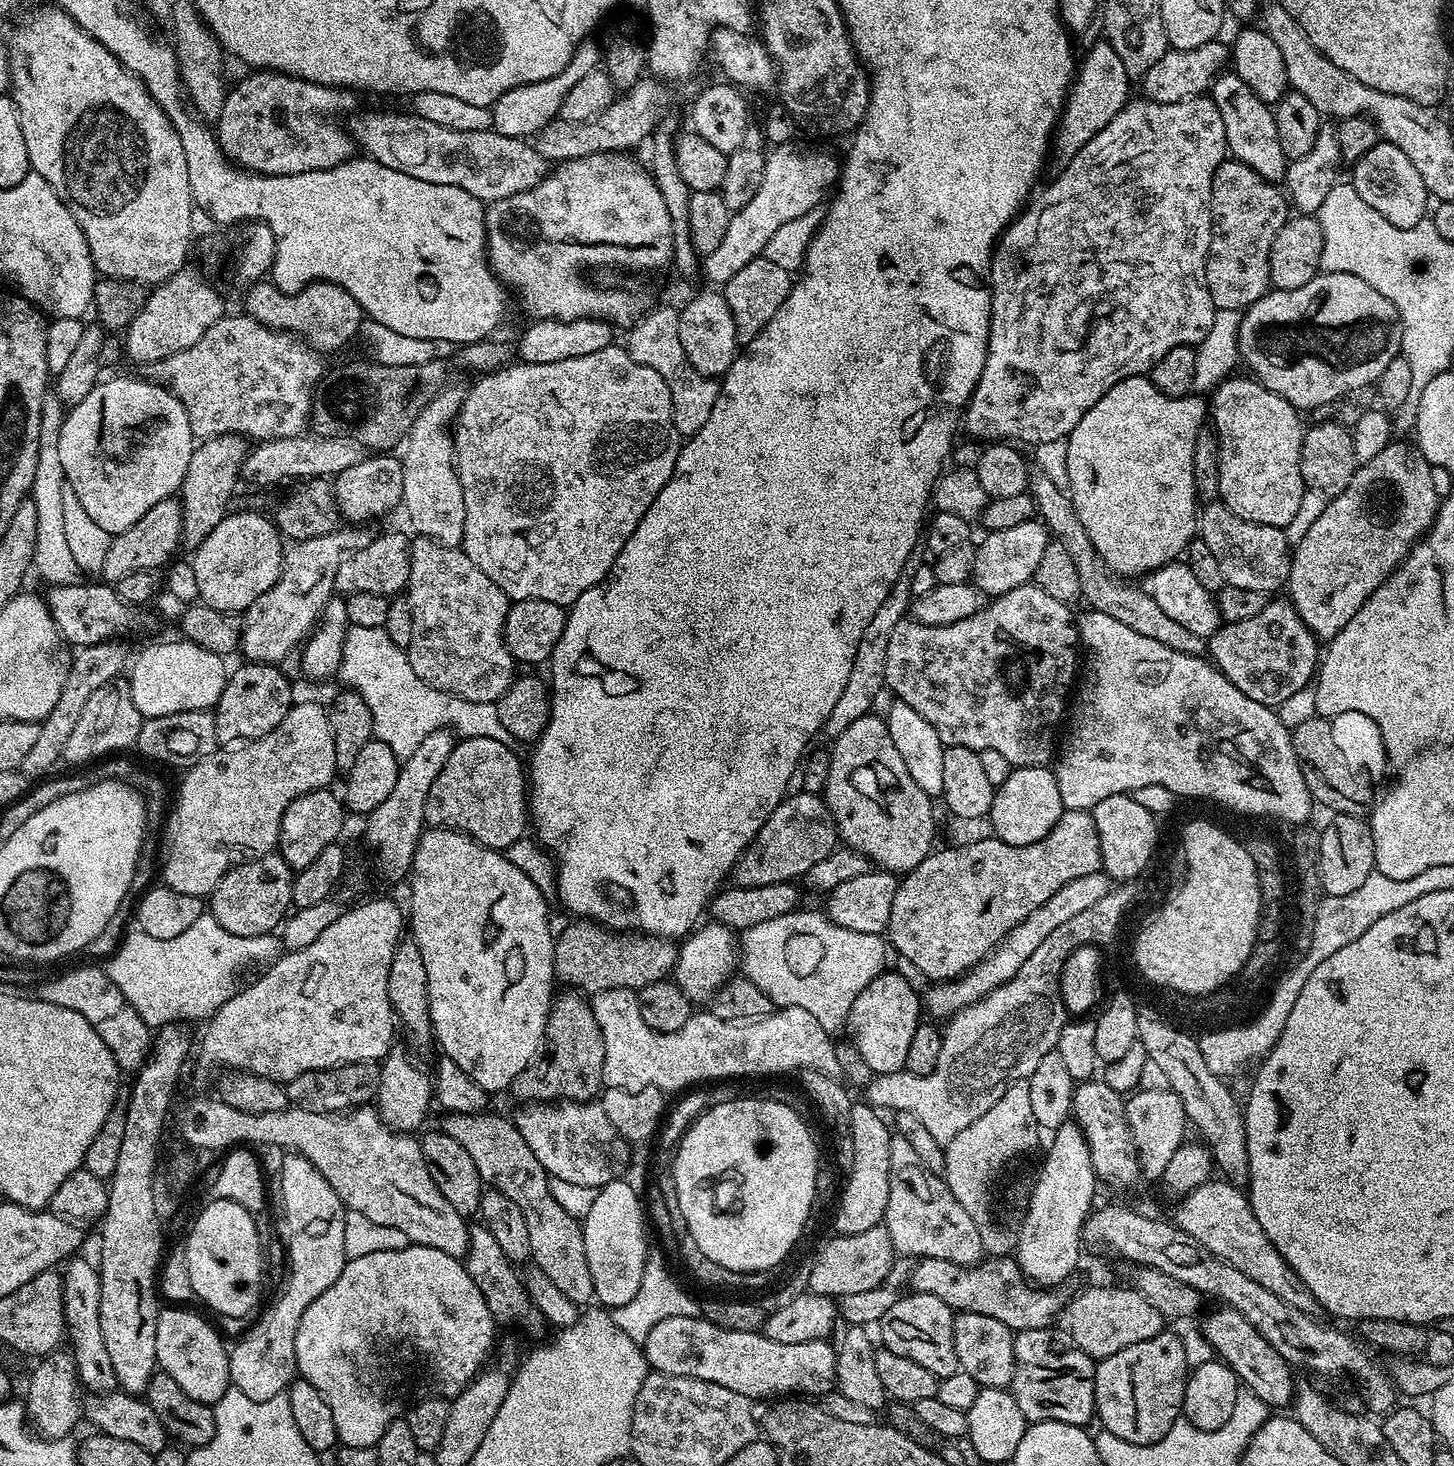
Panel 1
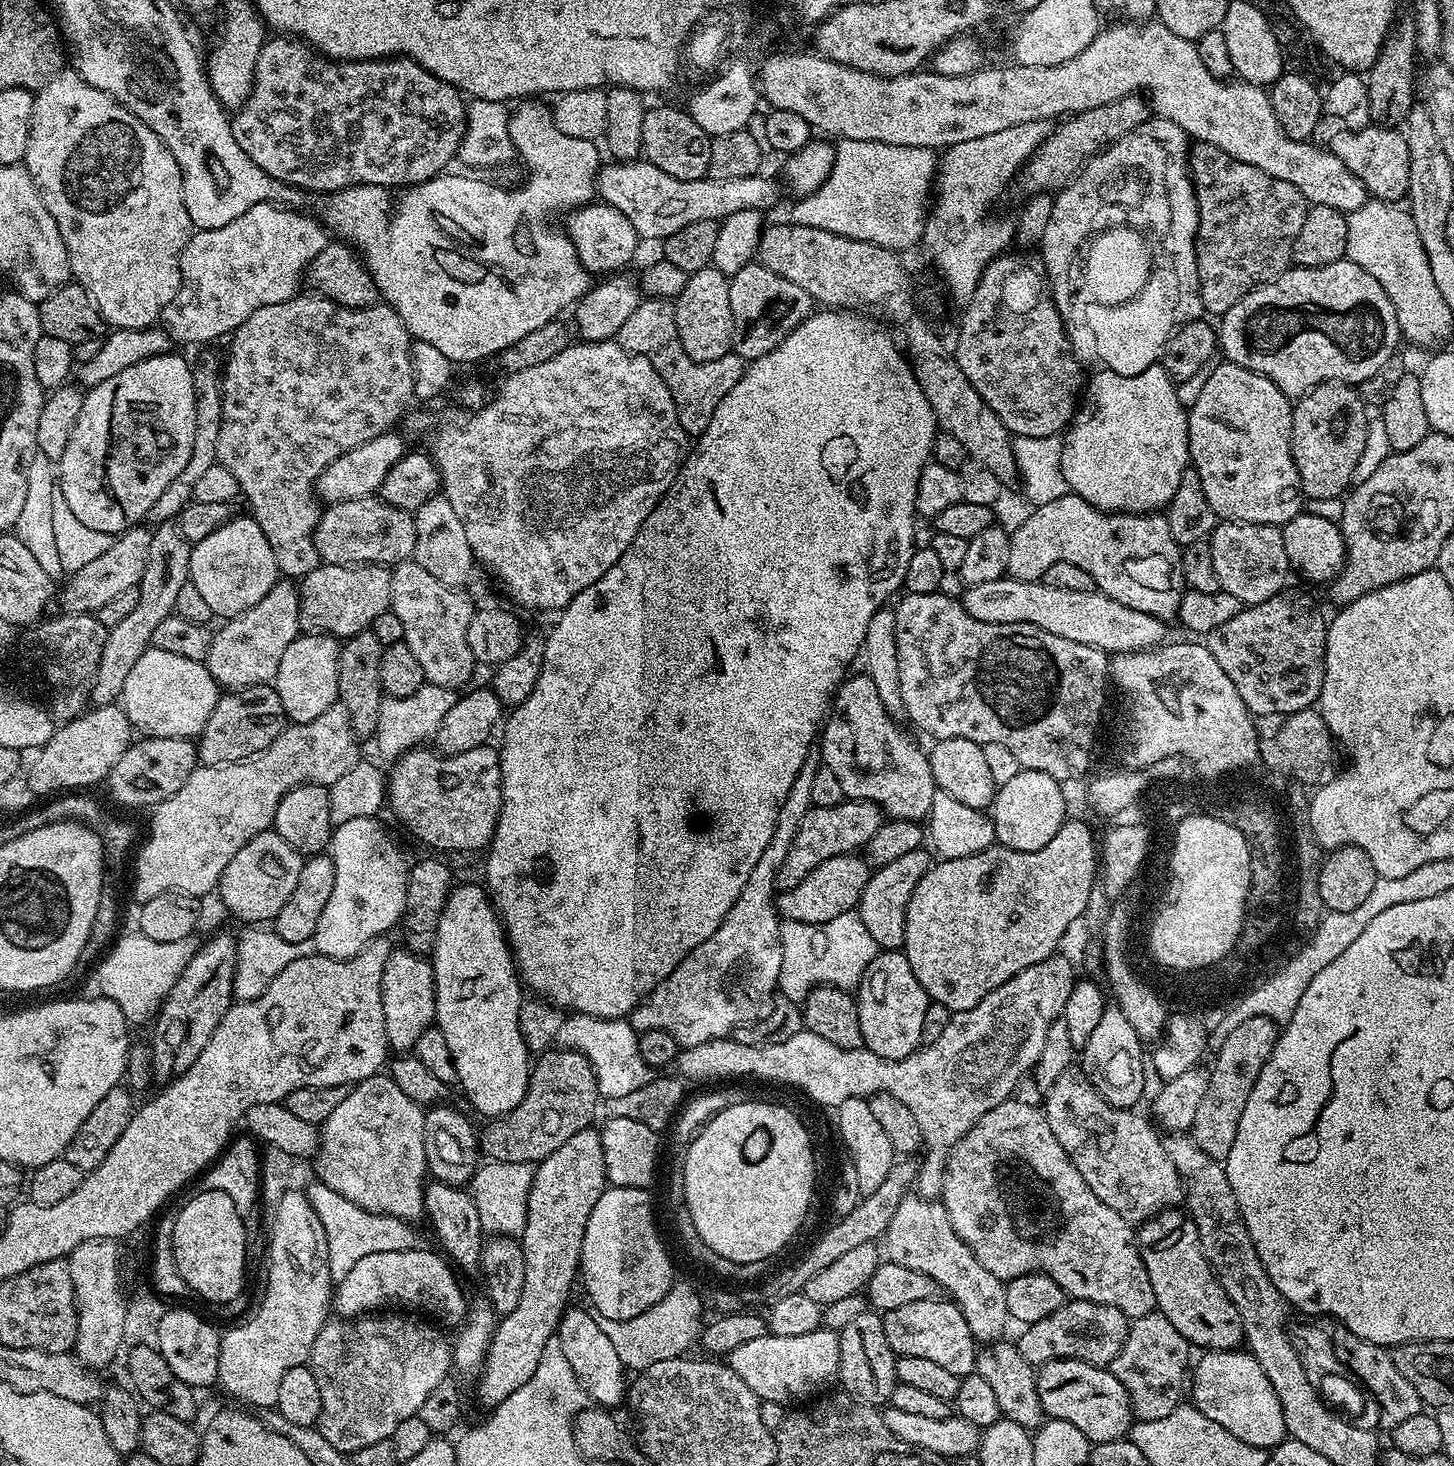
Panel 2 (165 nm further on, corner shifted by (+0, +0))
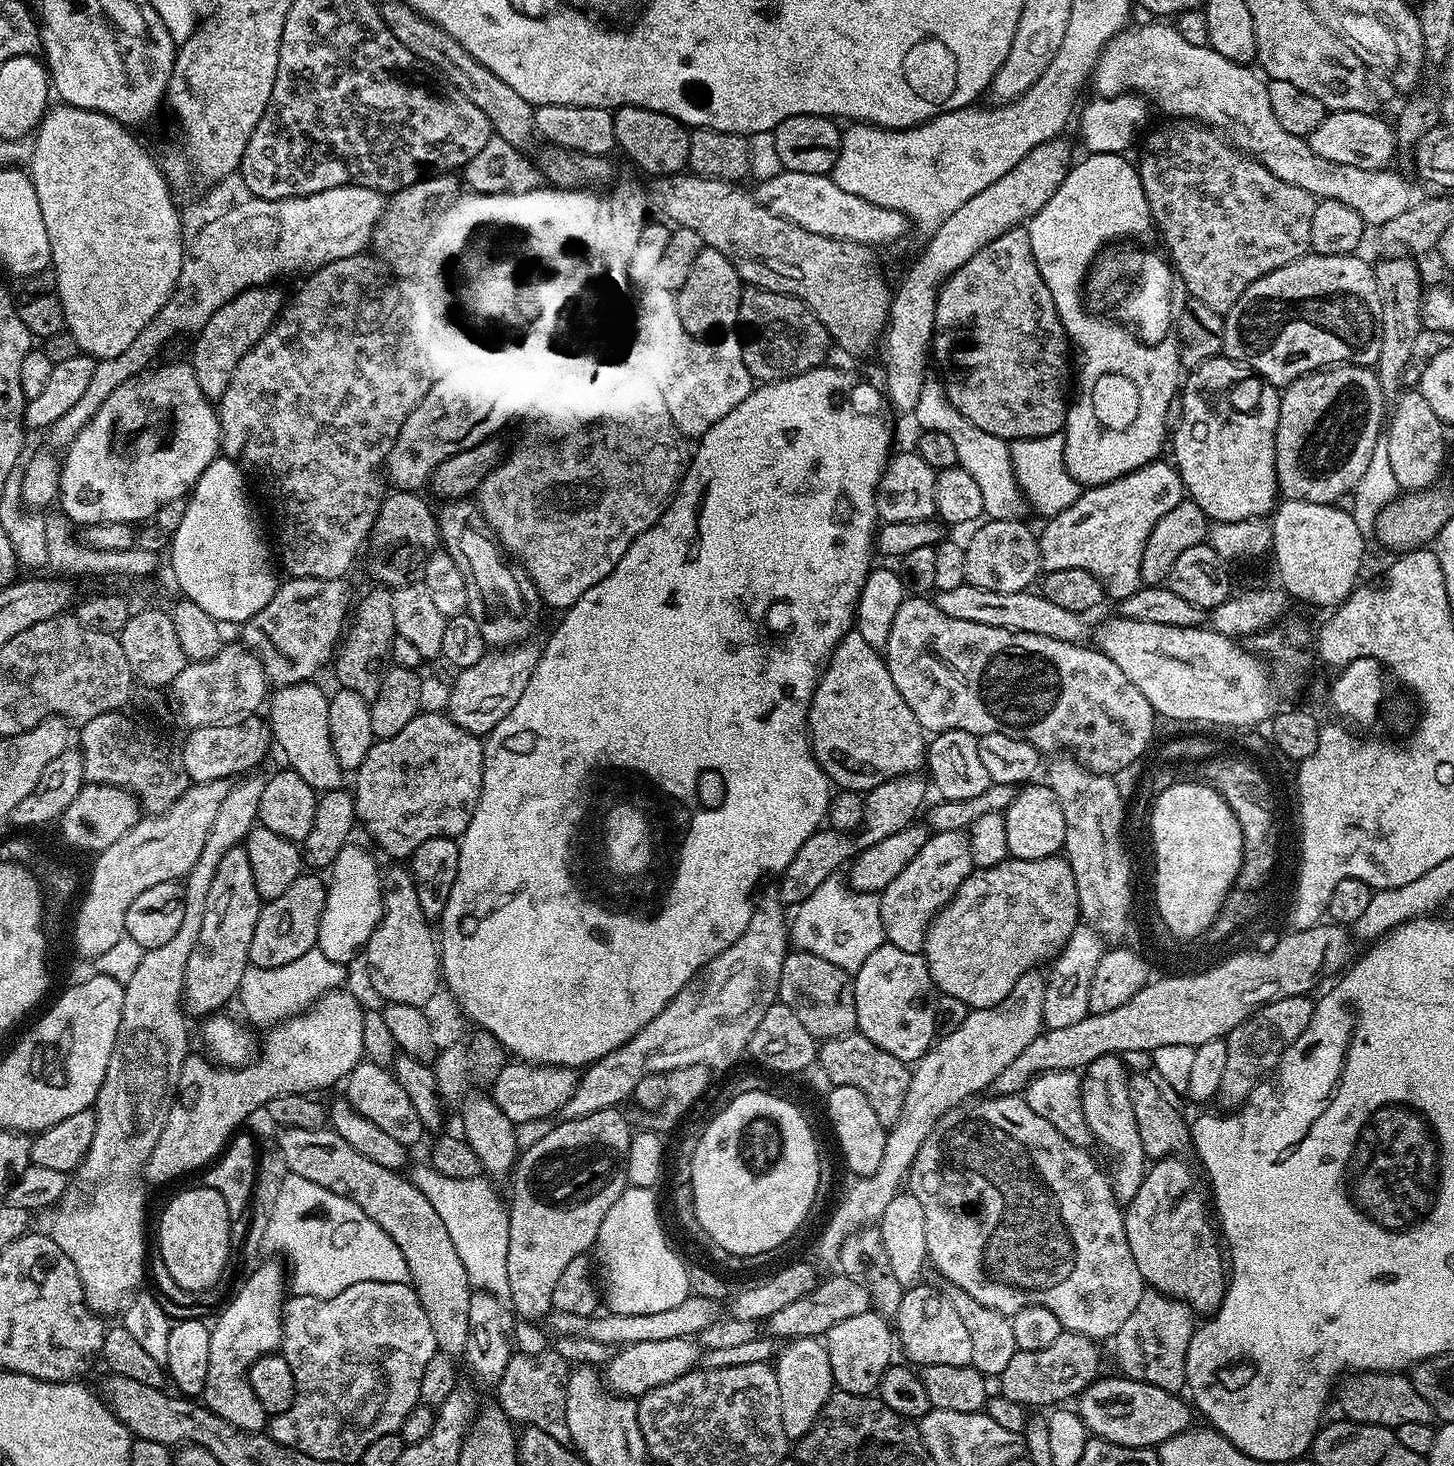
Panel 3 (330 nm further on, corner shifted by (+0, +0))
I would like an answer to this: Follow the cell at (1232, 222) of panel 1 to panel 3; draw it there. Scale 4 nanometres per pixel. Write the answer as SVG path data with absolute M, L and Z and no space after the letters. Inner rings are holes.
M1183 118L1164 123L1168 124L1147 133L1144 153L1138 159L1152 219L1158 232L1160 228L1161 238L1168 243L1167 259L1179 283L1180 280L1184 283L1187 295L1210 306L1210 310L1227 314L1255 280L1309 255L1310 222L1318 200L1302 190L1302 186L1290 186L1290 182L1282 182L1282 178L1270 174L1262 162L1229 144L1215 128Z

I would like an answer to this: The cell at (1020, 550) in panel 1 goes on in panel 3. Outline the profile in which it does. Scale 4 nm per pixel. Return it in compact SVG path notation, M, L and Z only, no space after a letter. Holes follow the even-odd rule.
M1163 459L1118 478L1114 482L1088 486L1066 510L1051 517L1039 533L1040 562L1047 571L1081 568L1102 582L1105 593L1119 602L1142 586L1146 538L1162 514L1174 510L1186 498L1180 473Z

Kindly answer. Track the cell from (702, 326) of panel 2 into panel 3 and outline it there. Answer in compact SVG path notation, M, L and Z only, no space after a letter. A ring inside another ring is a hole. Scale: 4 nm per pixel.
M705 246L694 261L686 286L676 293L678 318L682 318L682 326L686 326L690 335L701 338L712 338L735 329L740 318L741 291L742 281L732 260L726 258L726 254Z

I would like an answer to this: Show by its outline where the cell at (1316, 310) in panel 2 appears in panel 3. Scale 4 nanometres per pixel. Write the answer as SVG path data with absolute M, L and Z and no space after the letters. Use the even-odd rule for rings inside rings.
M1309 254L1303 256L1301 260L1290 262L1262 278L1258 278L1234 302L1234 306L1224 316L1224 350L1223 355L1230 360L1238 360L1241 364L1252 369L1259 379L1273 386L1287 386L1293 384L1299 376L1304 376L1308 372L1315 372L1317 368L1331 366L1333 364L1363 364L1365 366L1375 365L1378 358L1378 350L1382 350L1382 302L1380 301L1380 291L1376 285L1376 274L1373 265L1367 264L1360 257L1360 254L1349 254L1347 256L1317 256Z

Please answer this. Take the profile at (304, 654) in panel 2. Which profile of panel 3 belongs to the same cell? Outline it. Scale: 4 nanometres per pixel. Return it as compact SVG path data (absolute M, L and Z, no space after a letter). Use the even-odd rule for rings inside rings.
M313 681L281 685L273 691L268 702L273 743L280 748L294 772L302 775L317 792L343 787L344 769L333 754L329 738L329 695Z

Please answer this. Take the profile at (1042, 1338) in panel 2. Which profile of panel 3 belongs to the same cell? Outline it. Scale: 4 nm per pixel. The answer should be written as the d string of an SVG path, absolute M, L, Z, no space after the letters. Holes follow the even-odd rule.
M1061 1331L1050 1346L1042 1350L1018 1350L1006 1365L1006 1370L998 1377L999 1395L1010 1398L1010 1402L1044 1410L1047 1404L1060 1406L1068 1399L1079 1397L1080 1393L1101 1375L1100 1348L1097 1341L1077 1332Z

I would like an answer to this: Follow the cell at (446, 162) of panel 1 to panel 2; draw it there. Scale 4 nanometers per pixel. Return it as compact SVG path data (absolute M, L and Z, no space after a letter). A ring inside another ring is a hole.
M637 158L605 163L596 174L596 196L614 210L626 214L641 241L662 242L670 234L682 230L682 226L690 226L690 222L719 222L730 214L738 214L738 210L765 210L776 200L776 184L764 174L730 180L683 181L666 174L645 158Z

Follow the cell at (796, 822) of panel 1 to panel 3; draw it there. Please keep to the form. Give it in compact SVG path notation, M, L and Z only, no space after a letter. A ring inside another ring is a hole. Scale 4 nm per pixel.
M920 774L899 776L890 782L882 782L882 786L874 786L866 793L864 822L855 834L842 832L831 826L821 827L810 834L810 838L802 842L802 850L794 854L790 866L779 873L780 903L785 906L802 903L810 898L810 894L814 894L814 890L818 890L818 886L822 886L822 882L826 882L826 878L837 875L861 848L869 848L882 842L882 838L890 838L890 834L898 834L898 830L906 830L906 826L910 826L919 817L916 815L919 814L920 807L921 812L925 807L924 799L928 796L928 788L930 792L929 781Z

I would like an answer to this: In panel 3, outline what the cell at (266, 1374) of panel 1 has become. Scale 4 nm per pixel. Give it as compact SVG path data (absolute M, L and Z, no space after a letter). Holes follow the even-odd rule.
M266 1264L262 1268L256 1268L244 1280L244 1285L236 1292L236 1297L229 1299L219 1309L220 1317L210 1328L210 1366L204 1368L204 1390L202 1403L209 1408L218 1418L230 1422L243 1432L263 1433L267 1429L270 1414L258 1402L254 1390L248 1381L248 1371L253 1362L263 1356L273 1355L279 1349L282 1338L282 1309L286 1301L286 1276L279 1272L272 1264Z

